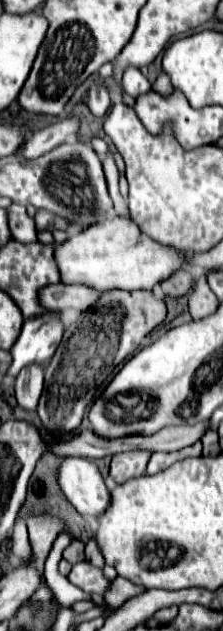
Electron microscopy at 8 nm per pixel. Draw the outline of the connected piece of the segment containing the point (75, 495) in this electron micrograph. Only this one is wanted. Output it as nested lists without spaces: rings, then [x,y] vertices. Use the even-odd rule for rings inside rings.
[[[63,457],[57,467],[57,483],[67,501],[79,511],[97,517],[109,505],[109,491],[97,465],[85,457]]]

